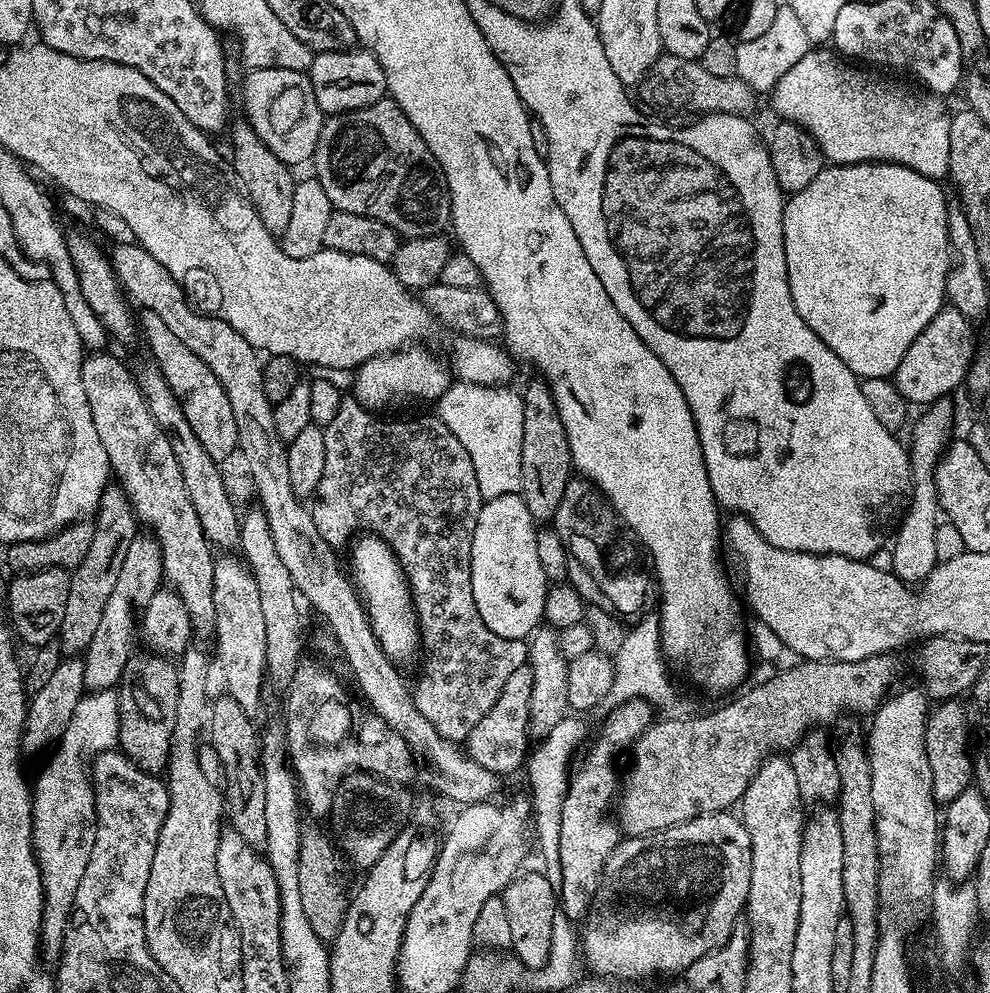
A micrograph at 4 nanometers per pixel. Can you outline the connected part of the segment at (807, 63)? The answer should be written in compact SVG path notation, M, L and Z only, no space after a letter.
M810 50L805 56L798 58L798 62L794 62L794 66L790 66L790 70L786 70L786 74L782 74L782 78L778 78L772 88L770 99L773 110L787 123L805 128L820 147L825 161L832 164L901 164L926 178L943 181L950 166L952 121L950 108L944 105L945 101L935 92L895 84L884 77L887 75L857 66L841 58L835 51L832 52Z

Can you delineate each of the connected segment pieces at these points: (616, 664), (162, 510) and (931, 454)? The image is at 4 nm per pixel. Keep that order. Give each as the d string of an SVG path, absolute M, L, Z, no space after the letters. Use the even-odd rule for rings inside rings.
M648 612L636 623L638 624L633 629L631 627L625 633L619 652L612 658L614 678L606 699L607 705L613 708L634 699L645 700L656 707L666 720L680 721L690 714L690 708L687 700L672 686L663 662L665 659L660 646L660 619L655 613Z
M88 354L82 366L82 387L86 389L86 402L90 402L90 418L94 418L94 430L98 430L98 439L108 455L108 466L113 477L118 479L119 487L128 495L132 509L136 511L137 521L141 525L152 524L151 535L160 544L160 557L164 567L163 579L174 589L180 601L186 606L192 627L197 633L211 633L216 627L214 618L214 553L213 545L208 543L202 530L202 522L194 510L194 502L190 502L190 494L186 494L186 486L182 482L182 470L178 470L178 462L174 458L174 450L170 450L170 442L166 442L166 434L154 422L150 410L146 406L140 387L136 384L135 375L116 356L100 356L104 354Z
M943 398L935 400L923 409L924 412L911 425L912 444L907 445L908 461L912 467L912 491L906 501L906 507L899 517L900 529L896 532L896 541L890 544L894 564L892 572L903 584L919 586L937 566L934 554L934 534L942 522L940 499L936 489L936 467L940 455L950 443L952 432L952 400Z

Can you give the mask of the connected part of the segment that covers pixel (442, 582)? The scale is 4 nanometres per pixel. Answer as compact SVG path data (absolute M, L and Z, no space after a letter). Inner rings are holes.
M354 398L341 399L338 415L326 426L326 466L322 482L310 511L318 534L335 550L342 549L357 534L381 536L398 558L412 592L416 608L416 622L420 626L420 644L424 665L414 686L414 699L421 715L432 722L434 730L455 742L467 741L470 730L486 718L490 706L498 700L506 678L528 662L528 645L524 640L498 638L482 622L470 586L470 546L482 497L474 464L466 454L462 442L450 434L448 427L435 414L417 420L383 420Z

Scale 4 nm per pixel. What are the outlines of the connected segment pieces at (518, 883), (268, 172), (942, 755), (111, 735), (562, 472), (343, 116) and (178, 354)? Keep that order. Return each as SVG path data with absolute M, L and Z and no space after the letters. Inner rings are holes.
M521 871L503 890L506 918L510 922L510 952L525 969L539 970L544 967L550 954L550 938L554 918L558 914L558 891L551 888L543 871Z
M233 119L230 124L230 132L232 128L231 166L236 171L236 177L240 179L240 187L248 195L248 201L254 206L258 218L262 218L262 226L266 226L266 230L279 238L284 235L286 226L290 223L290 213L294 207L294 190L297 181L292 180L293 169L283 164L274 154L274 150L270 150L266 142L262 142L262 138L254 134L247 119L239 119Z
M953 698L940 703L928 713L926 722L926 758L930 761L930 782L934 782L937 805L947 806L958 794L969 791L974 780L974 752L968 749L968 712Z
M96 690L85 695L78 702L60 743L47 757L32 792L32 849L36 851L36 864L40 867L40 877L44 887L44 919L42 921L42 952L45 957L59 957L60 944L64 941L64 931L68 929L68 918L72 914L72 903L78 890L82 874L86 874L86 862L96 841L96 795L90 779L90 758L97 752L110 752L120 742L120 709L118 696L112 690Z
M535 379L522 388L522 486L518 495L526 502L526 510L530 510L533 520L548 522L556 515L558 502L562 502L562 494L566 494L574 469L566 430L556 409L556 400L548 389L548 381Z
M391 98L379 100L370 106L362 106L353 112L338 112L329 115L318 134L318 146L315 154L312 155L311 163L313 165L316 164L314 179L320 183L322 190L326 190L326 198L330 198L335 211L345 212L346 214L362 214L366 218L374 218L378 222L386 222L386 226L390 226L402 238L438 236L445 231L444 227L446 229L449 227L452 218L452 202L448 198L448 183L444 180L444 172L440 169L440 164L434 158L434 154L430 154L430 146L426 146L422 134L418 134L418 130L414 130L410 118L406 118L406 114L402 114L402 110L398 107L395 100Z
M141 311L138 316L138 324L142 329L142 340L148 343L148 348L152 351L151 363L162 370L162 378L174 390L178 402L182 406L182 414L186 414L186 422L198 434L198 442L202 442L206 454L218 462L224 462L231 452L235 453L238 448L238 426L234 422L234 413L230 411L230 398L226 398L226 390L222 390L222 382L214 378L214 370L186 346L186 342L181 342L158 314Z

